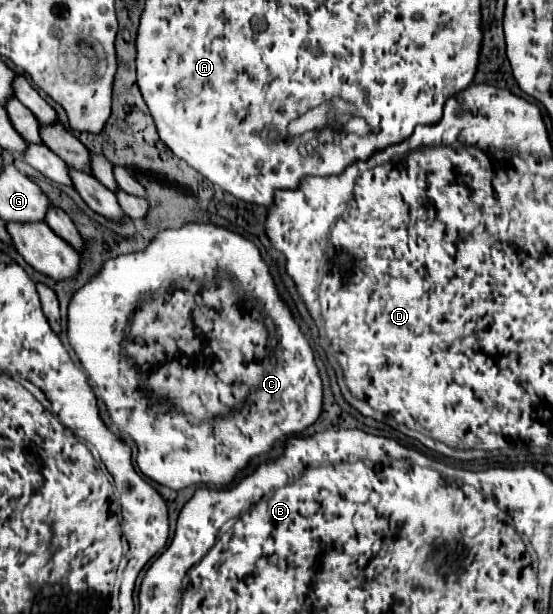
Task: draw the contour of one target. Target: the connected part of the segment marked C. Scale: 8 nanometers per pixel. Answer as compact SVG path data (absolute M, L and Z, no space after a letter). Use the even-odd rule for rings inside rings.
M186 224L178 230L164 230L146 248L146 252L126 254L126 256L118 256L114 260L108 260L104 264L102 272L90 284L86 284L82 290L78 290L70 302L70 308L68 308L68 342L74 348L90 384L96 388L96 392L104 400L112 424L116 424L126 434L130 434L130 438L136 442L136 446L138 446L136 462L138 462L138 468L142 470L142 474L146 474L150 480L154 480L162 486L168 486L172 490L182 490L182 488L192 486L192 484L224 486L224 484L232 482L236 472L246 468L250 458L268 452L276 442L284 442L286 438L300 434L310 424L314 424L320 416L322 380L320 380L318 368L314 364L314 354L312 354L308 340L298 330L298 324L294 322L288 306L280 300L276 286L274 286L274 280L268 272L268 266L260 258L258 248L250 240L246 240L244 236L240 236L236 232L228 232L226 228L220 228L220 226ZM204 278L214 278L214 282L202 286L200 280L204 280ZM184 280L192 280L198 286L192 290L182 290ZM200 316L216 316L210 322L212 328L202 328ZM268 320L272 320L272 324L276 326L276 344L274 344L274 350L270 348L270 352L274 356L272 364L270 364L270 358L266 354Z

